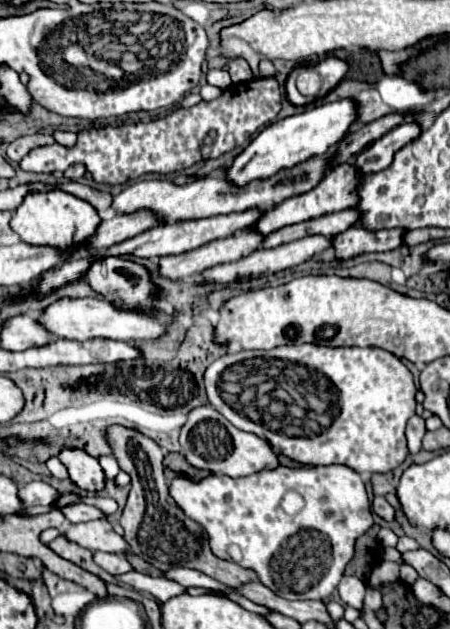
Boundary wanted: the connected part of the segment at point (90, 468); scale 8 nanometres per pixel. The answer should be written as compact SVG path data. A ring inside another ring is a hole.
M63 447L59 453L61 463L69 471L69 479L79 485L85 491L99 491L103 489L103 469L99 461L91 455L87 455L83 449L77 447Z

